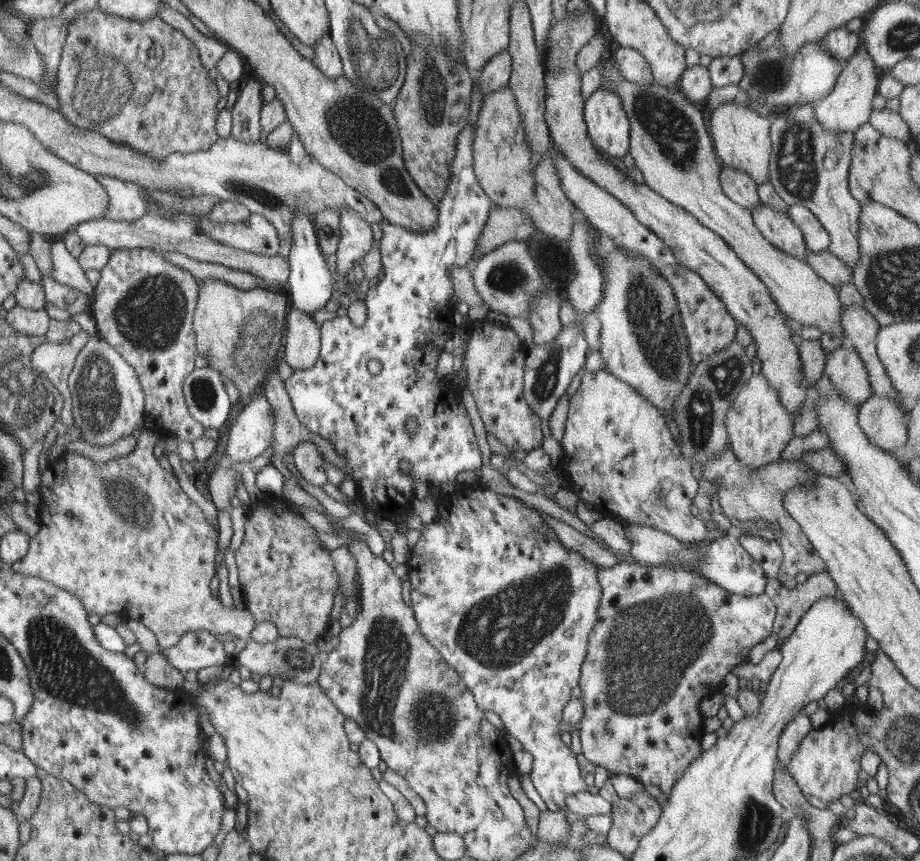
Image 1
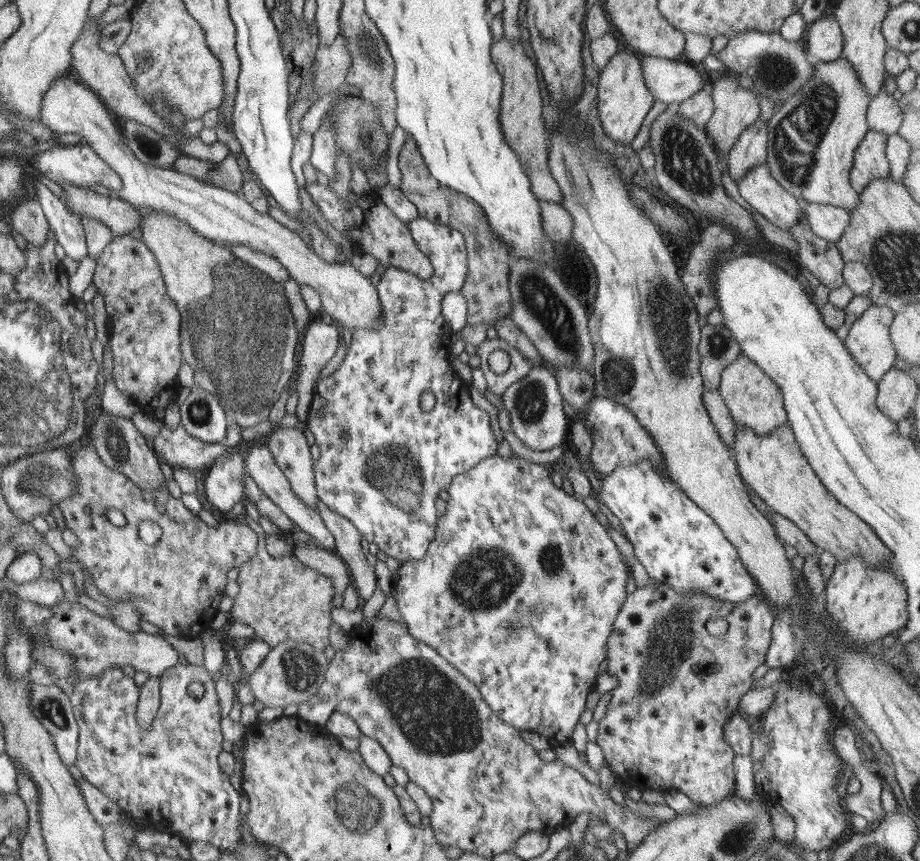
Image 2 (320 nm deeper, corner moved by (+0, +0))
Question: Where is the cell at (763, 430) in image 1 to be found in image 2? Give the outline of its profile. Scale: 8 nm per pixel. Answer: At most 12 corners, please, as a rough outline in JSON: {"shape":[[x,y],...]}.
{"shape":[[744,354],[718,389],[737,426],[788,423],[780,387]]}

